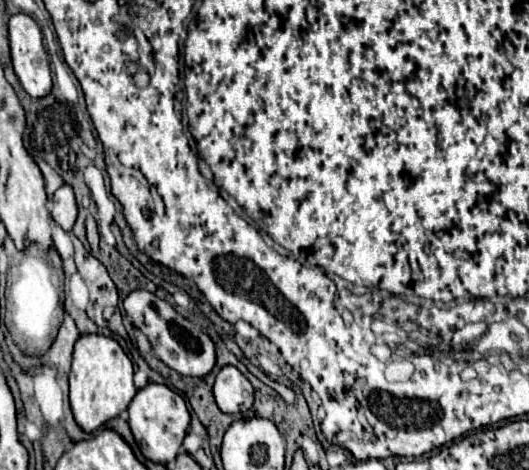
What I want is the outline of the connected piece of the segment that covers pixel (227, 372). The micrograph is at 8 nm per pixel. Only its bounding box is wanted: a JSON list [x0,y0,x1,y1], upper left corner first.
[213,366,253,414]

